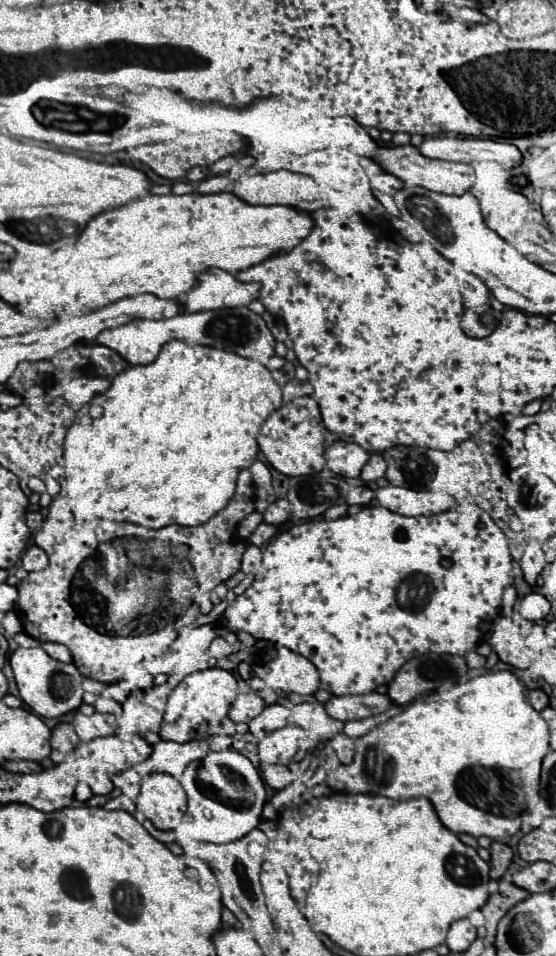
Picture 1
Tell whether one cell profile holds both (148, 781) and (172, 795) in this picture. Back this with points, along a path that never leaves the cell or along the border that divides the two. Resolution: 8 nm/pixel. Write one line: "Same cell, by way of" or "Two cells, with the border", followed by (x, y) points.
Same cell, by way of (160, 784)

